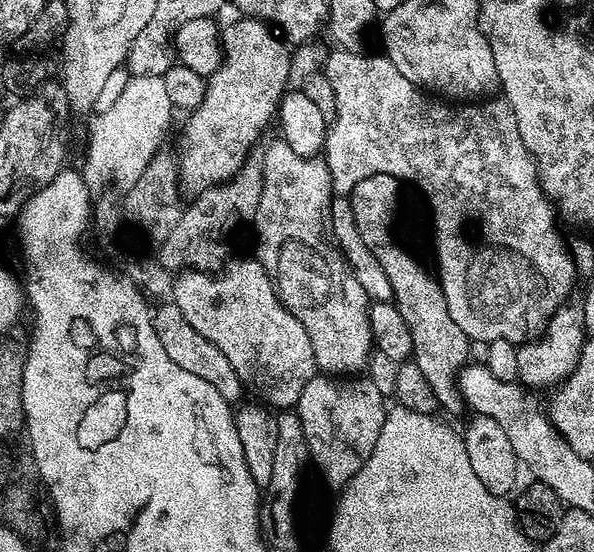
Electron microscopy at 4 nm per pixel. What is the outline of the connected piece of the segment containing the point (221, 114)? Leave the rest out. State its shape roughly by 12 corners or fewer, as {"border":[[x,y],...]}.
{"border":[[254,16],[187,113],[178,163],[199,194],[244,165],[290,81],[290,48]]}

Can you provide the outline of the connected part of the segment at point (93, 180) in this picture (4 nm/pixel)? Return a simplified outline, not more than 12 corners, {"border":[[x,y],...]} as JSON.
{"border":[[140,75],[96,115],[82,175],[97,190],[138,182],[174,107]]}

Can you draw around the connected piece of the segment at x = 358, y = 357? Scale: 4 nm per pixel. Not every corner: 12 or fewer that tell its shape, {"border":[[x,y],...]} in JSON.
{"border":[[264,151],[255,259],[316,367],[356,374],[370,301],[326,235],[328,164]]}

